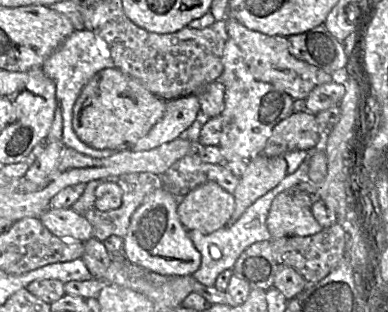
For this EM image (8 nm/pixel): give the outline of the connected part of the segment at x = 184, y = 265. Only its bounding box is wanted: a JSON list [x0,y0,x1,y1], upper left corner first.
[122,187,201,276]

